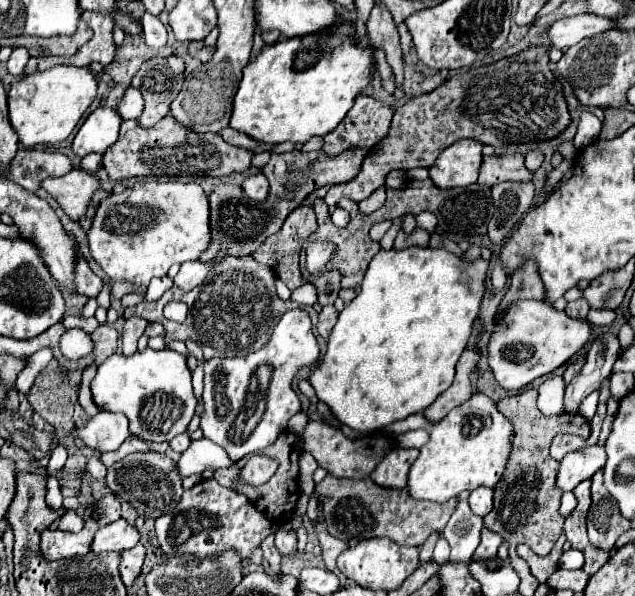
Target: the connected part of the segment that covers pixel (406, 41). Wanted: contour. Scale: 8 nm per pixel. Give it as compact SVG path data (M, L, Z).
M401 23L397 25L398 32L400 35L400 46L403 54L403 59L405 56L409 53L411 47L412 47L412 37L408 31L407 26L405 23Z

